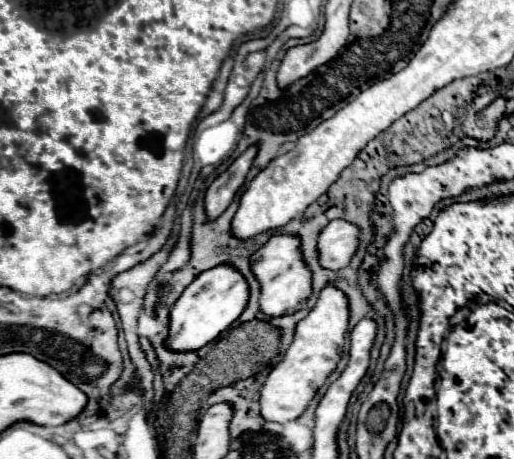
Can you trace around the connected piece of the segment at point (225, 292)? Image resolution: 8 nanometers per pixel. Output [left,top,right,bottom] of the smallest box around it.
[164,265,248,353]

